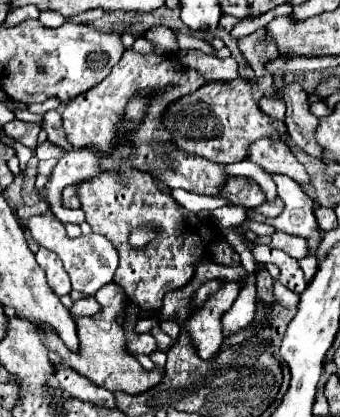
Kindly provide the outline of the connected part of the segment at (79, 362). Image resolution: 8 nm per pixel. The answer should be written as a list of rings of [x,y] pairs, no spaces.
[[[109,283],[103,289],[99,289],[94,295],[96,301],[101,305],[101,311],[95,317],[75,317],[75,325],[77,325],[77,335],[79,335],[79,351],[71,351],[65,347],[65,343],[57,337],[55,329],[43,325],[39,327],[45,335],[45,345],[49,351],[57,353],[61,357],[61,361],[65,365],[69,365],[71,369],[75,369],[79,375],[87,377],[89,381],[93,381],[99,387],[105,387],[109,391],[125,391],[131,395],[143,393],[151,387],[155,387],[161,377],[163,371],[161,369],[153,369],[147,371],[141,367],[141,363],[131,357],[125,349],[125,337],[123,337],[123,329],[117,323],[117,315],[125,309],[127,305],[127,295],[123,293],[123,287]]]

